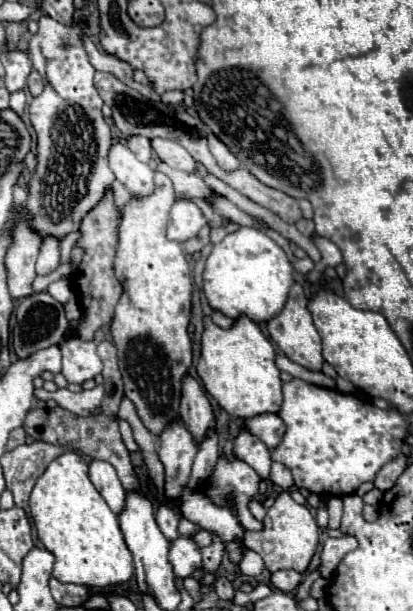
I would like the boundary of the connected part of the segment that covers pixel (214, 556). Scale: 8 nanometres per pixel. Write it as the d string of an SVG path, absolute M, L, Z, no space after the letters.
M212 535L213 541L212 546L208 548L202 548L202 558L204 558L204 564L202 564L202 570L206 574L210 572L216 572L220 562L222 562L222 556L224 556L224 544L216 538L216 535Z

